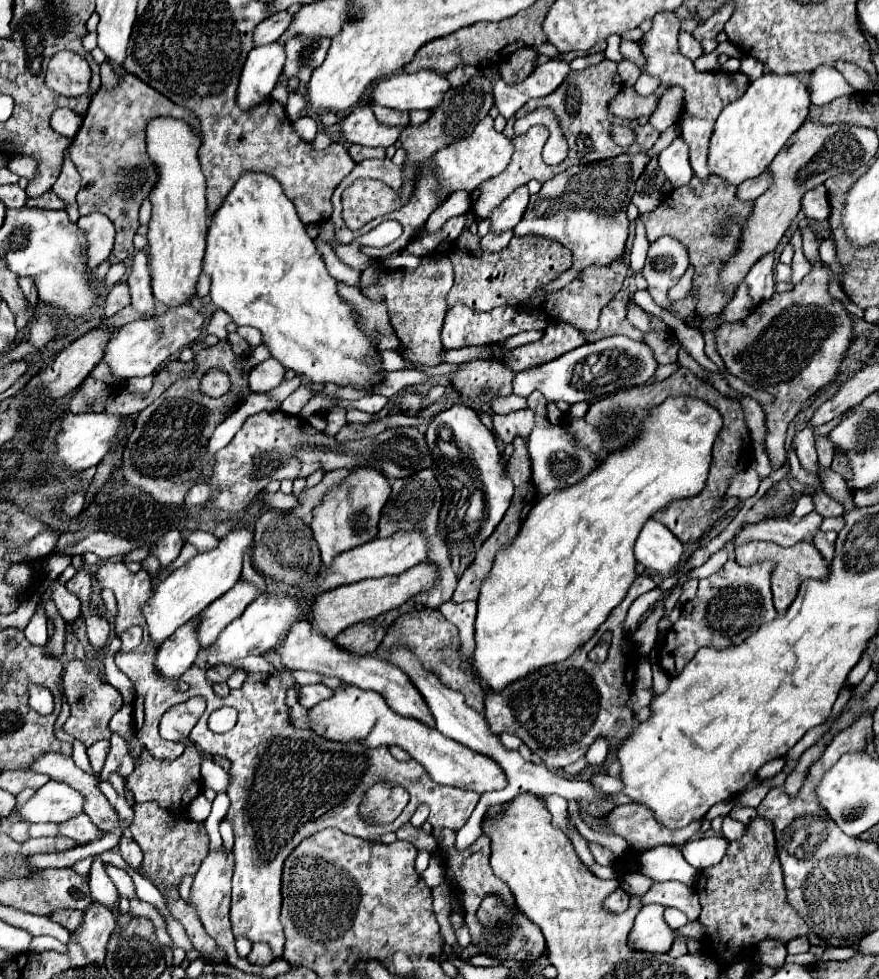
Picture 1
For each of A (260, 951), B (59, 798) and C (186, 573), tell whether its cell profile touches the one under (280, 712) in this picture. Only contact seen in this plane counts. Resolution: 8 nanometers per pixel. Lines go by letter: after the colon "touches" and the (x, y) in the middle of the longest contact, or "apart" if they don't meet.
A: touches (268, 946)
B: apart
C: touches (144, 617)

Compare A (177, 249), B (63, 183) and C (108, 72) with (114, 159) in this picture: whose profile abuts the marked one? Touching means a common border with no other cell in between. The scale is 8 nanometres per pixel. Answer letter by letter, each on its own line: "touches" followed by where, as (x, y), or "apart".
A: touches (146, 145)
B: touches (80, 181)
C: touches (118, 82)

